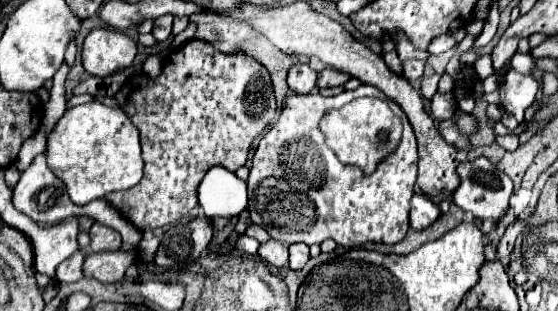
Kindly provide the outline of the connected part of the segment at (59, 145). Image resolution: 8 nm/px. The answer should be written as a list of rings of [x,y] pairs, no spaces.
[[[98,101],[66,109],[48,135],[48,167],[60,177],[76,205],[86,205],[112,191],[124,191],[142,179],[142,151],[138,129],[122,109],[106,107]]]

